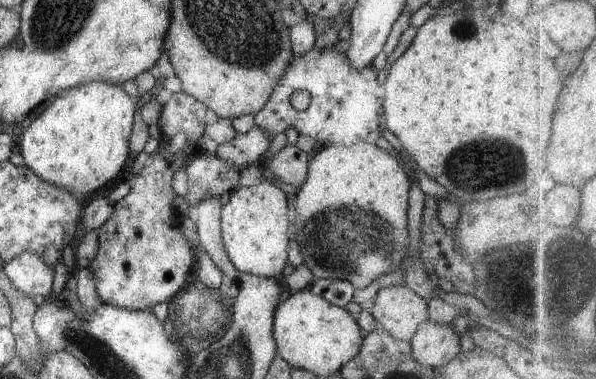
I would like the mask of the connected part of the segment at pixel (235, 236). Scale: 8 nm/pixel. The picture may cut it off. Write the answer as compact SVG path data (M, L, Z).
M264 181L257 187L238 187L229 202L221 208L222 240L240 273L281 278L288 262L288 224L293 219L288 211L286 193L277 183Z

